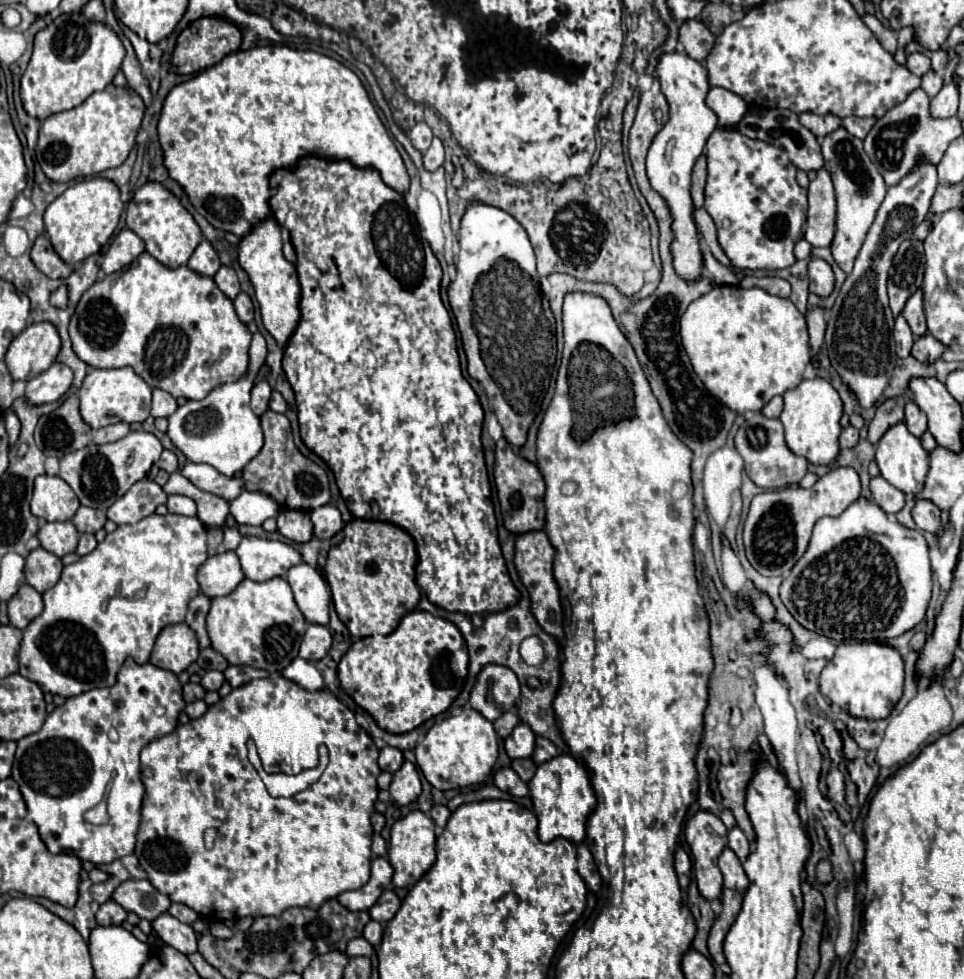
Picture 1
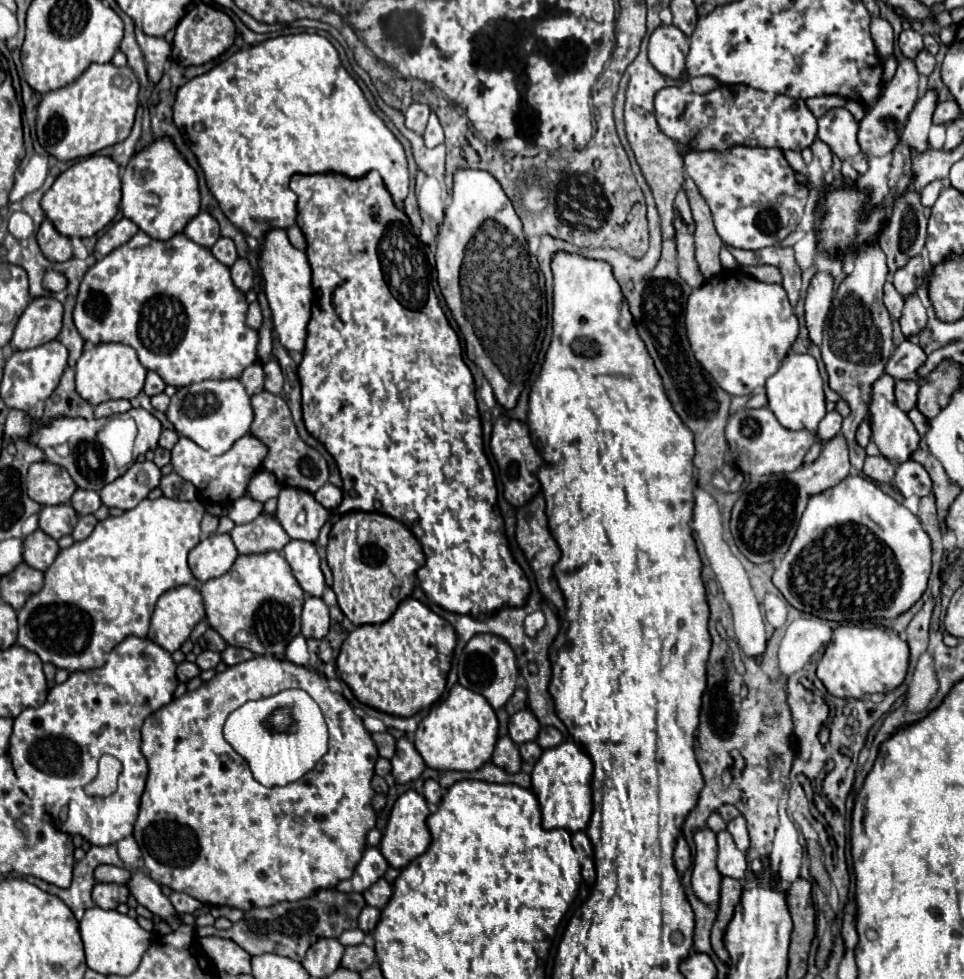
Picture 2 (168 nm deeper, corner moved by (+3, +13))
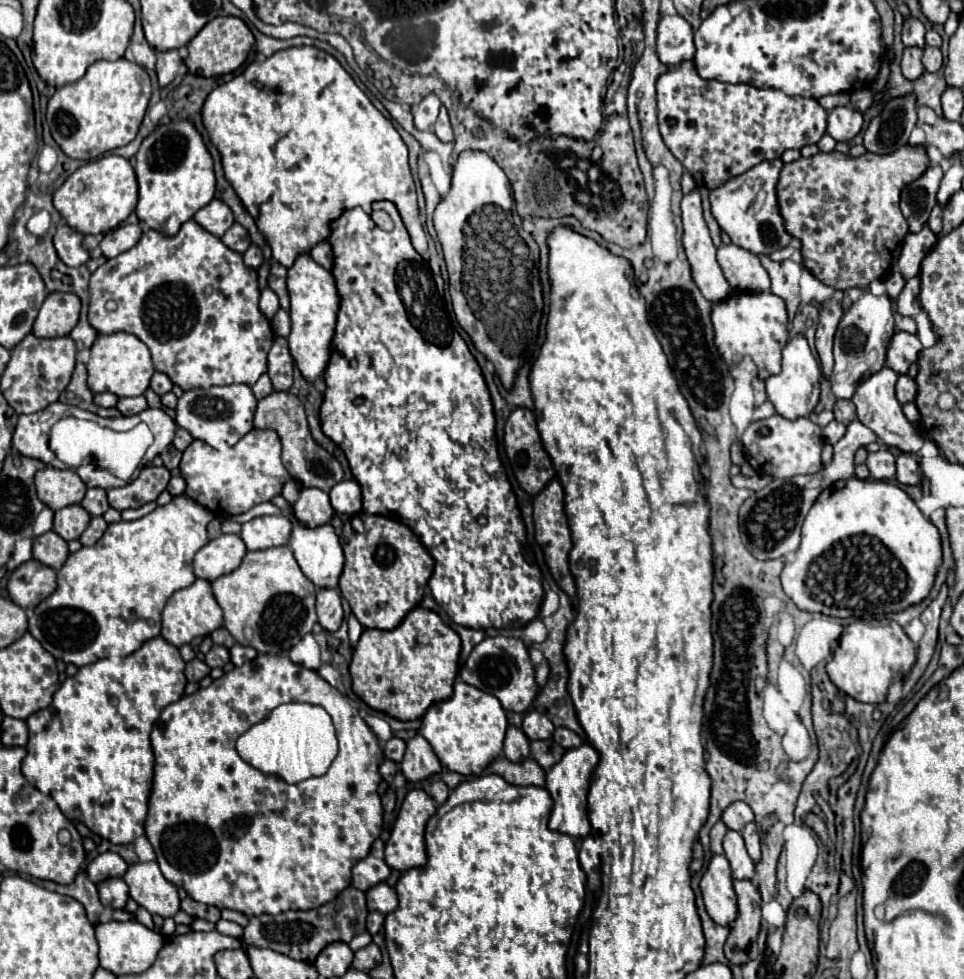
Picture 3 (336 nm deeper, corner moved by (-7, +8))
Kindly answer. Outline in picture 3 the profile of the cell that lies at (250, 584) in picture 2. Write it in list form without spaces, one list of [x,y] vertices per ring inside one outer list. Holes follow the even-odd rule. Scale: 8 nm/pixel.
[[[288,545],[248,551],[238,569],[212,581],[212,591],[224,611],[224,627],[242,645],[246,645],[246,637],[242,633],[244,627],[252,627],[254,637],[248,645],[258,653],[286,653],[306,633],[310,633],[312,625],[318,621],[314,609],[316,587],[300,571]]]

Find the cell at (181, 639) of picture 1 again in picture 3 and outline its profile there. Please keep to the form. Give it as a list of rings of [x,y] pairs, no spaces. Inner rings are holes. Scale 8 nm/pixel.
[[[196,579],[190,587],[176,591],[162,611],[162,637],[174,647],[186,645],[194,637],[204,637],[218,627],[222,627],[222,609],[212,595],[210,581],[206,579]]]

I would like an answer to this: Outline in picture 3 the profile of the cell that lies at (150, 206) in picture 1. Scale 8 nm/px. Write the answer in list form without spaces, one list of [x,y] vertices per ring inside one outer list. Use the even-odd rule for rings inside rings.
[[[186,119],[156,125],[134,155],[134,171],[140,185],[136,215],[142,225],[166,235],[178,233],[180,225],[192,219],[216,191],[212,155],[206,149],[198,129]]]

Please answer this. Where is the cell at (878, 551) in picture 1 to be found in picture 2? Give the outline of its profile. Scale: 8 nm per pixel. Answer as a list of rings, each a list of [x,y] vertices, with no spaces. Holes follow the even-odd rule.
[[[852,472],[836,488],[828,488],[808,500],[798,532],[776,568],[772,582],[790,606],[822,620],[856,624],[880,618],[892,622],[910,610],[926,590],[932,568],[930,538],[910,510],[886,494],[876,482],[858,474],[860,472]]]

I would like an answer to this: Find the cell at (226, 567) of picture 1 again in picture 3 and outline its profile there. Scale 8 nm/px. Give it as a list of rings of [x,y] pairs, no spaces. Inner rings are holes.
[[[228,533],[208,541],[194,555],[194,575],[206,581],[214,581],[226,573],[232,573],[246,555],[246,545],[240,535]]]

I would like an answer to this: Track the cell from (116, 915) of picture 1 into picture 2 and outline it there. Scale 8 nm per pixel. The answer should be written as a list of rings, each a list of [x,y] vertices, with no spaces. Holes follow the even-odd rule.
[[[96,884],[92,890],[92,900],[96,902],[96,906],[110,910],[116,908],[118,904],[126,902],[130,890],[128,886],[118,886],[118,884]]]

